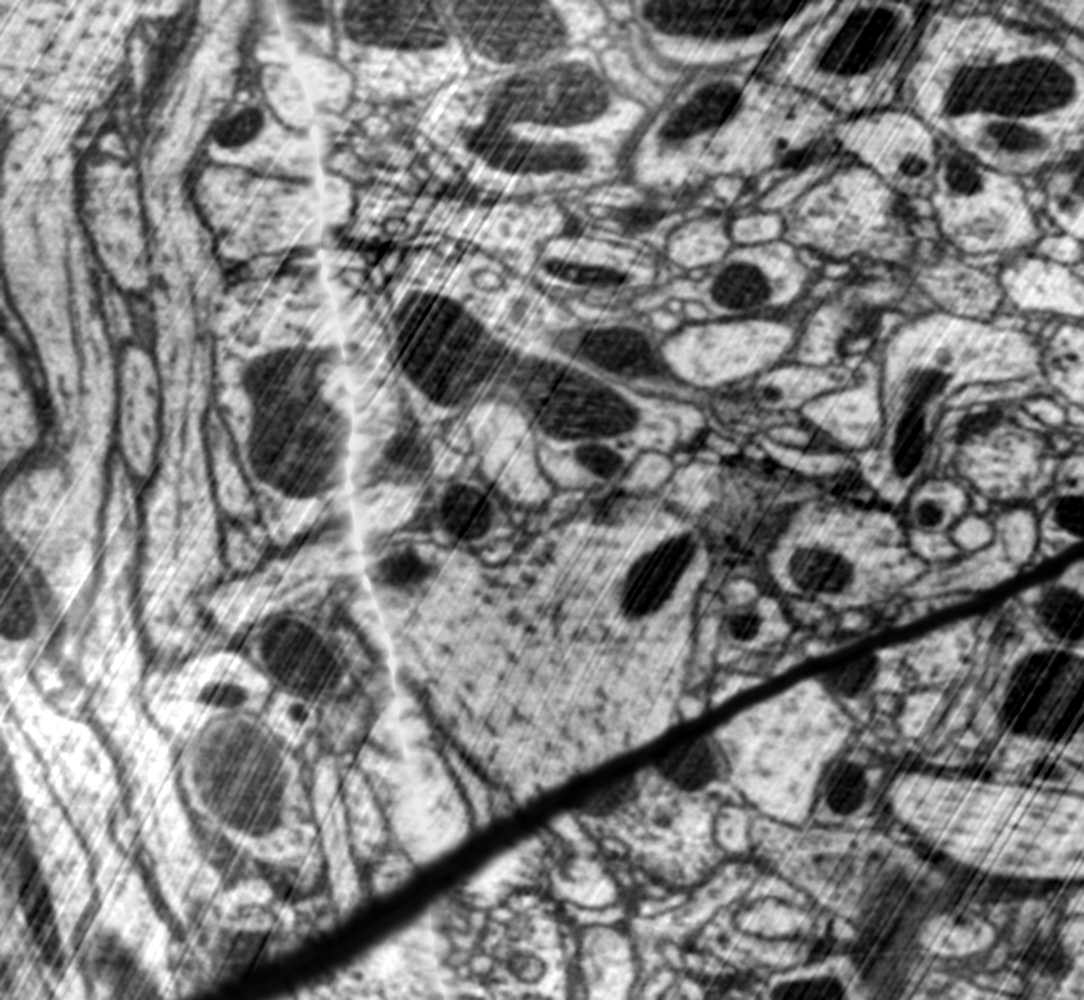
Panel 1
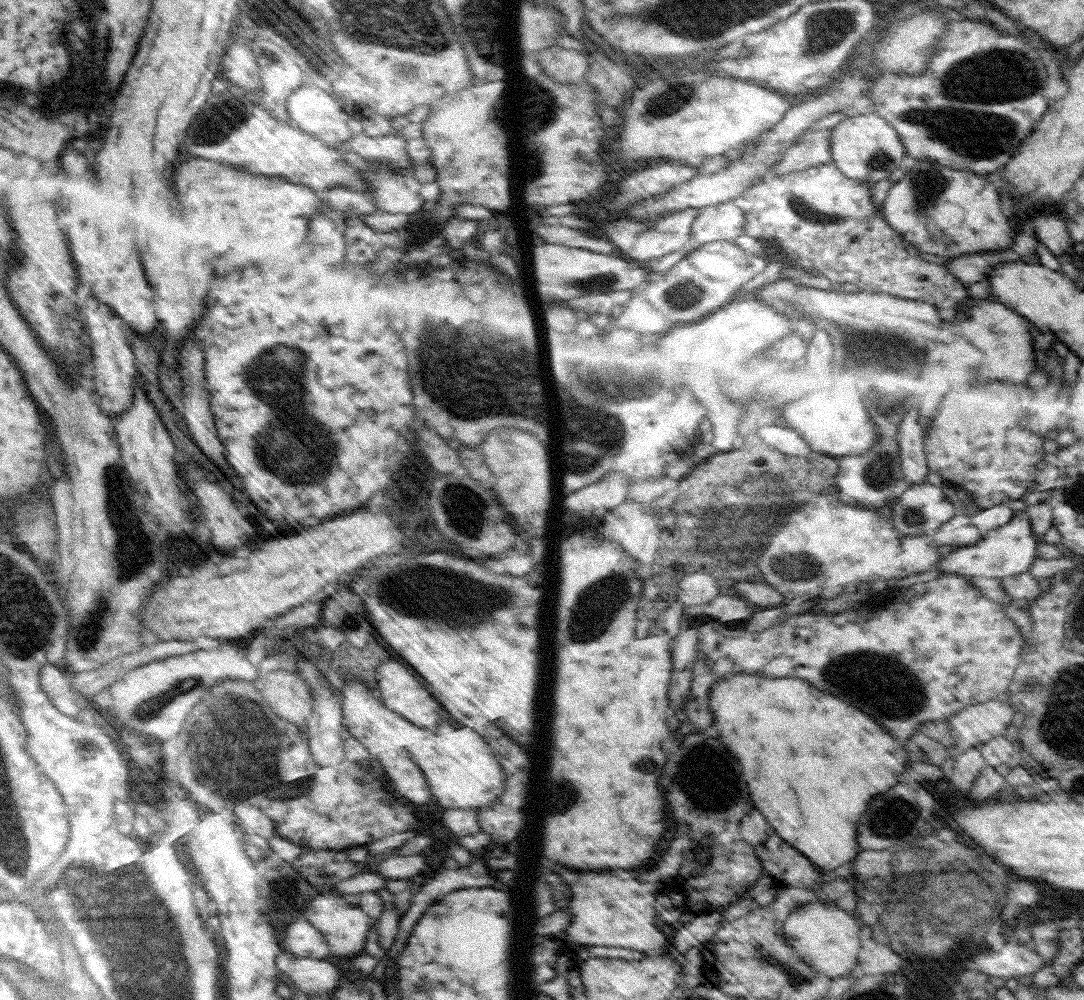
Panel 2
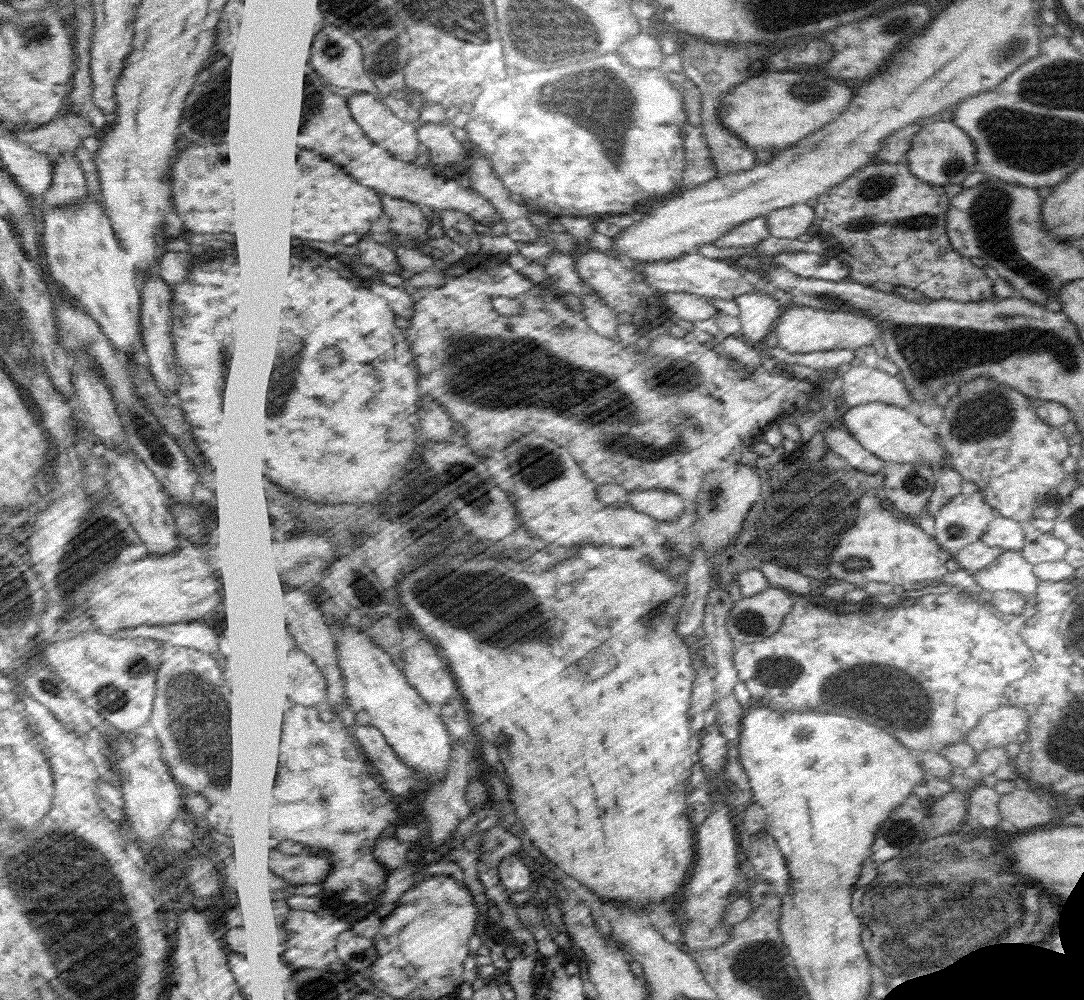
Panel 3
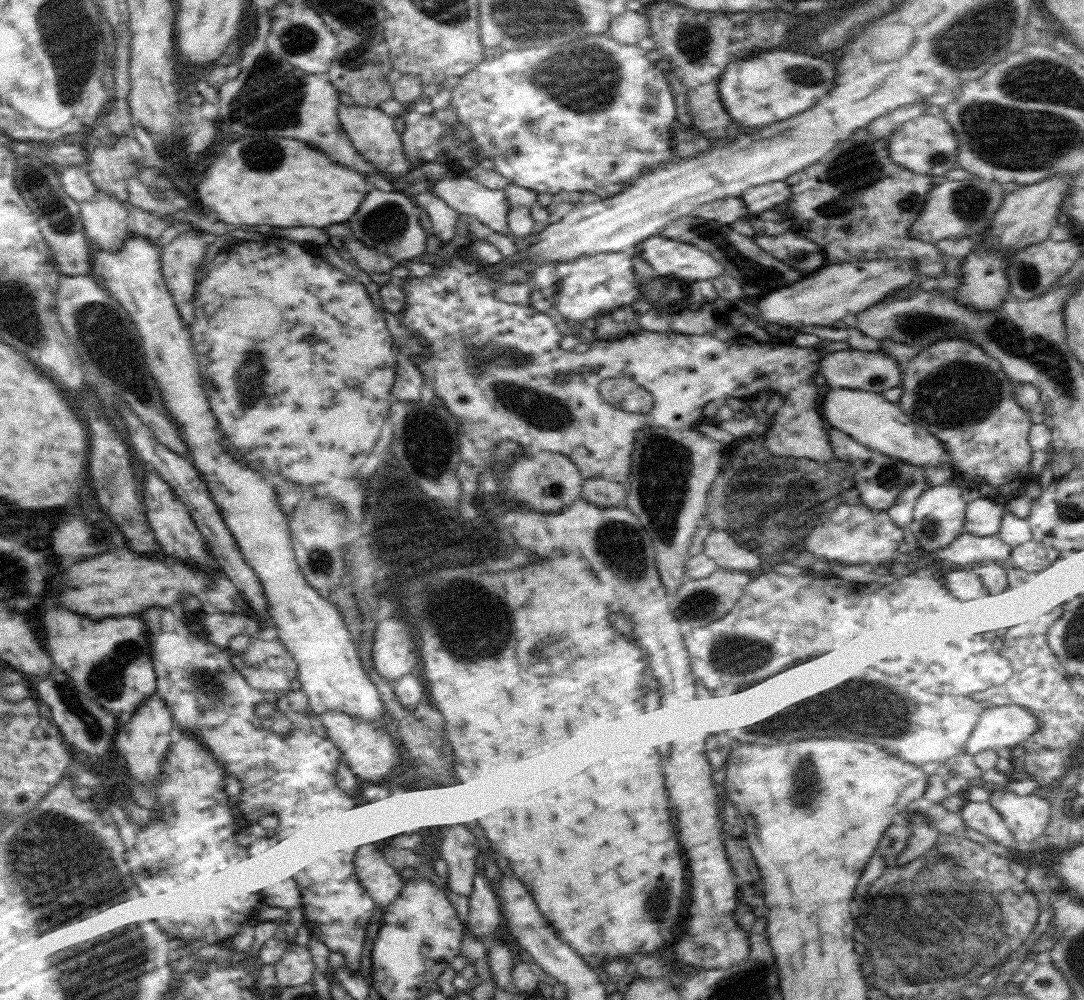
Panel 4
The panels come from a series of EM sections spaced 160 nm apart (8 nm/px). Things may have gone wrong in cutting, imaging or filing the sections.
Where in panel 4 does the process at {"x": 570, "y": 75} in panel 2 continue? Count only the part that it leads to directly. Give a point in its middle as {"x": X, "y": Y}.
{"x": 629, "y": 26}

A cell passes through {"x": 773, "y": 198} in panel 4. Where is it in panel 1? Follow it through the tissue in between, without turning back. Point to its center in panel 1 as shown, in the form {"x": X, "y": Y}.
{"x": 759, "y": 227}

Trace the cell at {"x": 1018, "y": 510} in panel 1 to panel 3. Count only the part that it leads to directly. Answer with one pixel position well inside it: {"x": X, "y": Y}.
{"x": 1010, "y": 571}

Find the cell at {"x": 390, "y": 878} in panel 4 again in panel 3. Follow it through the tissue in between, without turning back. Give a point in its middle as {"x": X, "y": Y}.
{"x": 394, "y": 855}

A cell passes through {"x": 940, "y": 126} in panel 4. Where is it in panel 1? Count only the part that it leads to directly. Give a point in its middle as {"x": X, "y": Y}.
{"x": 899, "y": 146}

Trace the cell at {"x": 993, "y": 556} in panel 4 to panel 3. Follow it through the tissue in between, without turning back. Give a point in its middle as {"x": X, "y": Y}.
{"x": 977, "y": 557}

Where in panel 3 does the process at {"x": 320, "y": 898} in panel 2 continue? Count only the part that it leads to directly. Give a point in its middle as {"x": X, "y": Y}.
{"x": 313, "y": 934}

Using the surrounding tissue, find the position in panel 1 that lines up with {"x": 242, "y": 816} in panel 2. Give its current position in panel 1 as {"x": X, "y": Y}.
{"x": 217, "y": 855}

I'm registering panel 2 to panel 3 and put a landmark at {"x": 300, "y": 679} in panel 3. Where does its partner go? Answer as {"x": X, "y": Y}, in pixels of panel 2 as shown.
{"x": 283, "y": 691}

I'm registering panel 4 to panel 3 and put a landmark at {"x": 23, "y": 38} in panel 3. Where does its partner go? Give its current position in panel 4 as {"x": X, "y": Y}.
{"x": 59, "y": 36}

